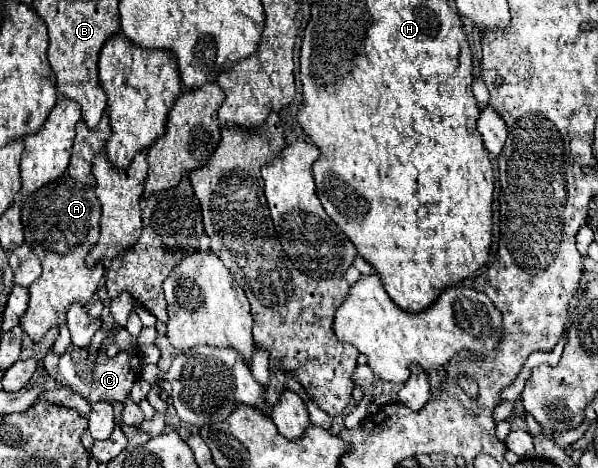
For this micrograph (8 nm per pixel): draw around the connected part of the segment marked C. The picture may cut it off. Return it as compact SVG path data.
M69 347L63 355L55 355L53 351L49 351L45 357L43 357L43 367L45 367L45 373L51 377L51 379L57 379L59 385L79 393L83 399L87 399L89 403L95 403L95 401L117 401L117 403L125 403L125 399L129 397L131 393L131 387L133 383L139 379L141 375L141 359L135 351L121 351L117 357L109 359L105 357L105 351L103 347L97 351L97 357L95 357L95 365L89 367L87 365L87 349L77 349L77 347Z

